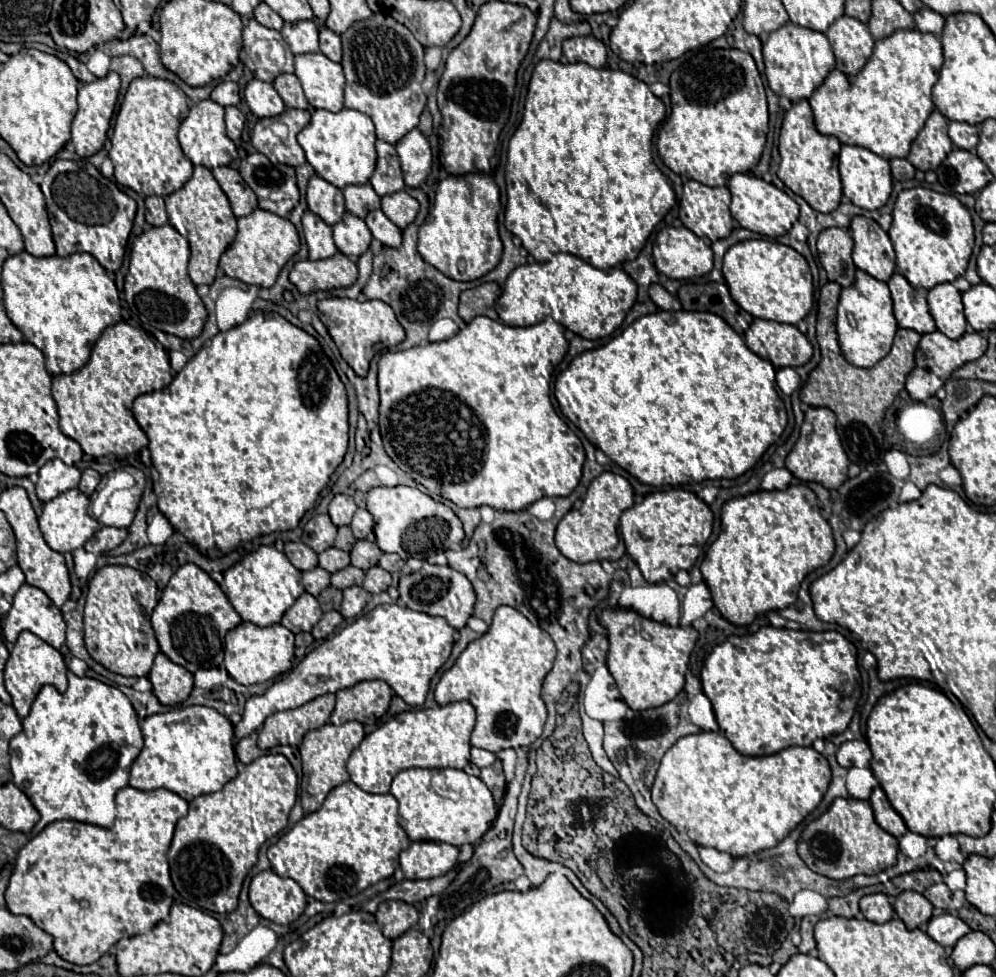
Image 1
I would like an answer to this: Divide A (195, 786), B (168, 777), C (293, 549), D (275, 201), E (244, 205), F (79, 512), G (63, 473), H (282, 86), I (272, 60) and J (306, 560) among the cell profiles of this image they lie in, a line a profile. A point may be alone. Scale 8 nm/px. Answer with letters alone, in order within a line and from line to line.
A B
C J
D
E
F
G
H
I

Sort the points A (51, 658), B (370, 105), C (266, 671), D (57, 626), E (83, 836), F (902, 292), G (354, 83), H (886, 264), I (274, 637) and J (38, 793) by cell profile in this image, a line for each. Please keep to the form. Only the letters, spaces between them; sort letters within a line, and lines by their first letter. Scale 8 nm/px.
A
B G
C I
D
E
F
H
J

